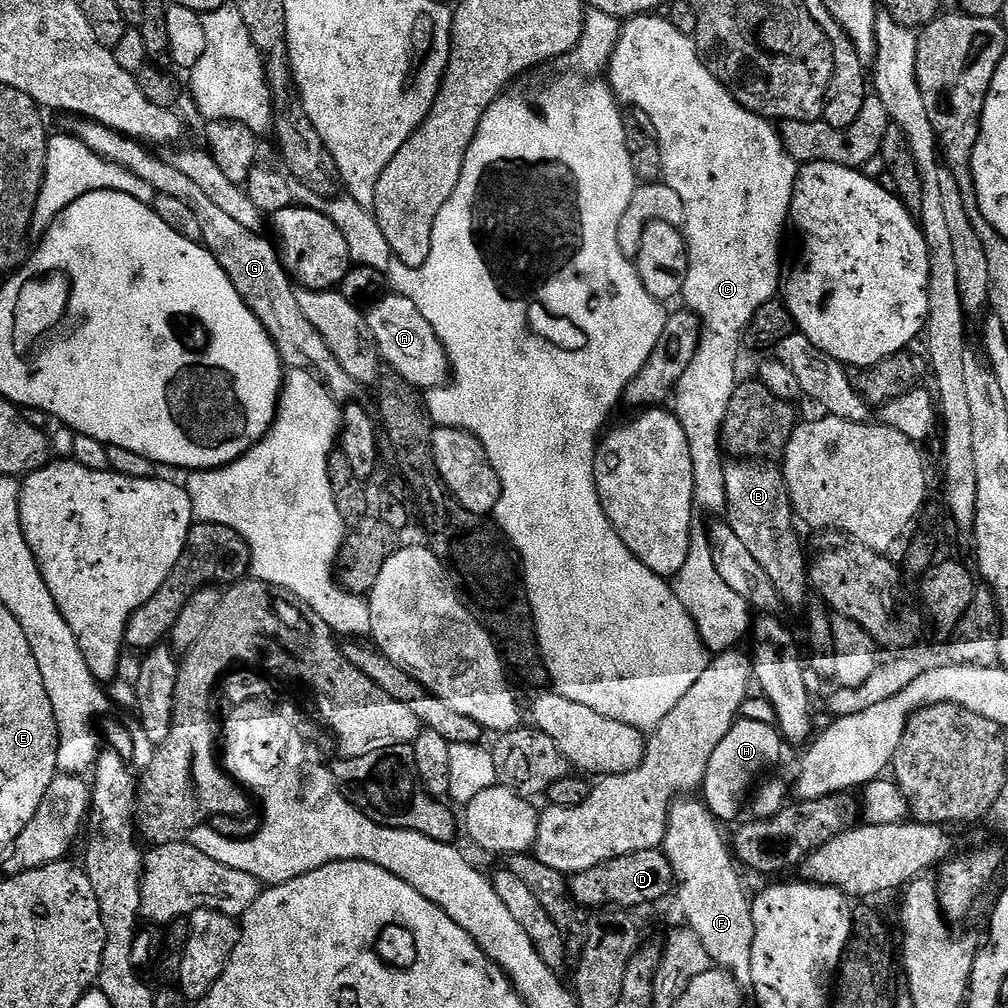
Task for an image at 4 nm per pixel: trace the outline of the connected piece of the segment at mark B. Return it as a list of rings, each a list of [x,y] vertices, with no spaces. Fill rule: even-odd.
[[[736,458],[725,463],[724,473],[728,503],[726,523],[750,549],[750,555],[757,560],[758,566],[766,570],[770,582],[774,582],[774,590],[778,590],[781,601],[785,605],[803,605],[809,599],[808,592],[810,596],[810,560],[806,555],[806,548],[800,545],[799,534],[796,533],[798,520],[792,510],[792,499],[784,481],[783,471],[768,462]]]

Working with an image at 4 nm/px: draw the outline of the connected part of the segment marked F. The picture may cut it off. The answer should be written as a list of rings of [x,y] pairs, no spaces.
[[[677,799],[668,811],[668,829],[662,851],[674,866],[680,908],[688,919],[685,920],[687,927],[702,938],[702,946],[706,946],[706,954],[710,954],[713,965],[729,972],[741,988],[748,990],[752,986],[750,954],[754,950],[752,900],[744,893],[741,869],[719,827],[721,825],[703,799]]]

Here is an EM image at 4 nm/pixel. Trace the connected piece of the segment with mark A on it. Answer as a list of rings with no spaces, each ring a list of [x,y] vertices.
[[[385,294],[375,301],[366,312],[368,331],[380,352],[380,359],[387,367],[393,368],[406,382],[421,390],[441,387],[449,379],[448,355],[434,334],[434,326],[422,318],[418,306],[410,298]]]

